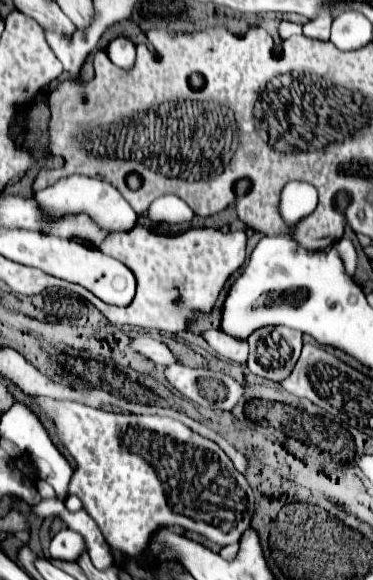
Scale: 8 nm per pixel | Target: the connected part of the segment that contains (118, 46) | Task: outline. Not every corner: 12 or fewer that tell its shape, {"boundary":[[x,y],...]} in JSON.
{"boundary":[[125,35],[109,41],[111,63],[123,71],[135,65],[135,43]]}

